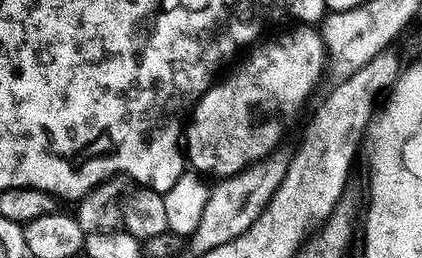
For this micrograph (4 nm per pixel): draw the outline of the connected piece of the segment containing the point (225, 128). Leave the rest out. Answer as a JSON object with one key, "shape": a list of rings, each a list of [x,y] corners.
{"shape":[[[295,26],[292,32],[285,33],[280,40],[262,44],[254,49],[256,52],[236,72],[228,71],[222,79],[212,83],[211,88],[192,108],[185,128],[185,156],[194,171],[208,177],[211,175],[215,176],[213,178],[224,178],[236,175],[264,159],[284,143],[283,135],[286,134],[287,127],[294,122],[295,115],[310,98],[315,83],[325,76],[327,53],[324,51],[320,33],[314,27]]]}

